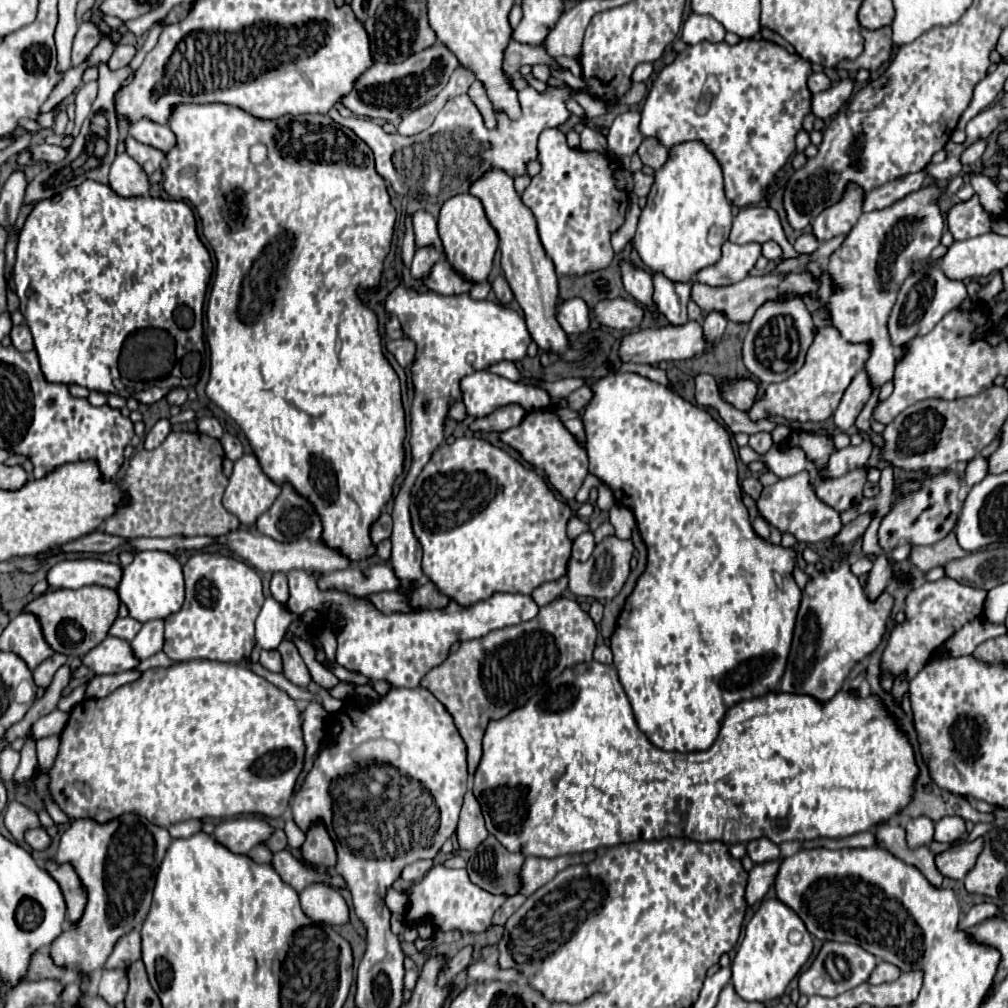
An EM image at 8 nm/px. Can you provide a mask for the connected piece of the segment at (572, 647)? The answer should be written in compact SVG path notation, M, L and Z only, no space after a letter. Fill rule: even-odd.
M558 597L546 607L540 607L538 615L530 621L504 627L498 631L490 631L486 637L464 641L456 653L450 653L444 663L430 669L420 685L428 689L452 715L456 729L460 731L466 747L468 747L468 775L474 775L478 769L478 763L482 759L482 735L490 721L506 717L510 711L524 707L530 697L536 693L540 681L546 675L560 675L564 669L574 667L584 661L592 661L592 651L596 647L598 629L590 615L582 611L582 607L568 597Z

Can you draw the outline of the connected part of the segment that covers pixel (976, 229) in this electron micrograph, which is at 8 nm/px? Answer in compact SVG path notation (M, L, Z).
M972 195L968 201L952 205L946 213L946 223L954 241L964 241L988 233L992 231L994 221L996 215L982 207L978 195Z

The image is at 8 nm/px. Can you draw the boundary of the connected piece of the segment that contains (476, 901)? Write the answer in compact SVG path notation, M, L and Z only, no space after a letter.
M434 865L422 881L418 881L410 889L410 909L406 913L406 923L414 925L420 921L430 921L436 925L436 931L448 931L448 929L458 929L458 931L484 931L496 913L500 905L506 901L504 895L490 895L476 887L464 869L448 869L444 865Z

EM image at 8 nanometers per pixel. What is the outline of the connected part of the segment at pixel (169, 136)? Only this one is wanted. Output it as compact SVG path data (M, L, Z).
M140 119L138 123L130 123L128 133L130 133L136 141L140 141L140 143L144 143L144 145L152 145L152 147L164 151L164 153L166 153L168 149L172 149L174 143L176 143L176 137L174 137L174 133L170 131L168 125L154 123L154 121L150 121L150 119Z

